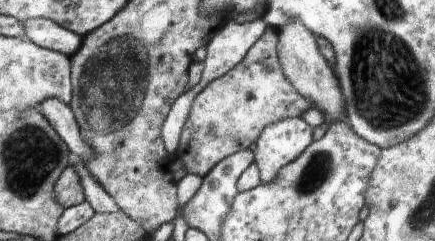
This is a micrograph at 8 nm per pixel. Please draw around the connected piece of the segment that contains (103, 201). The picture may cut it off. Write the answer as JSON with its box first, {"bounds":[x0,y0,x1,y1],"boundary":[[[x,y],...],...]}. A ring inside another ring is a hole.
{"bounds":[73,163,121,213],"boundary":[[[78,163],[73,168],[80,176],[80,183],[84,187],[85,200],[93,207],[96,213],[116,213],[121,211],[120,205],[112,199],[109,194],[94,176],[87,170],[83,163]]]}

